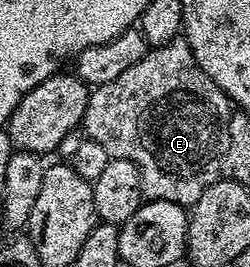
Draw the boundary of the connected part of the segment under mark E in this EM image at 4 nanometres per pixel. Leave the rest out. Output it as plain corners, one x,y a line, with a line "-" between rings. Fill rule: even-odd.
183,38
150,48
148,54
107,86
92,89
80,127
90,140
107,150
110,160
135,162
141,175
141,195
145,200
175,202
192,206
199,194
222,175
229,151
231,101
203,74
189,43

